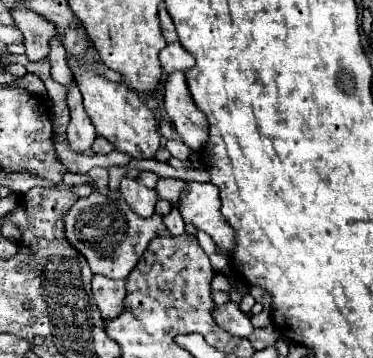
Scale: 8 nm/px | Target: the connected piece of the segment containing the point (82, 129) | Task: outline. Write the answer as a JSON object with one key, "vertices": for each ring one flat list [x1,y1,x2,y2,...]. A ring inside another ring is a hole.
{"vertices":[[72,84,68,88,68,108,70,108,70,124,68,124,68,146,72,148,72,152,84,154,86,150,92,148,94,140,96,140,96,130,88,118,88,114,84,112,82,106,82,94,78,90,76,84]]}

